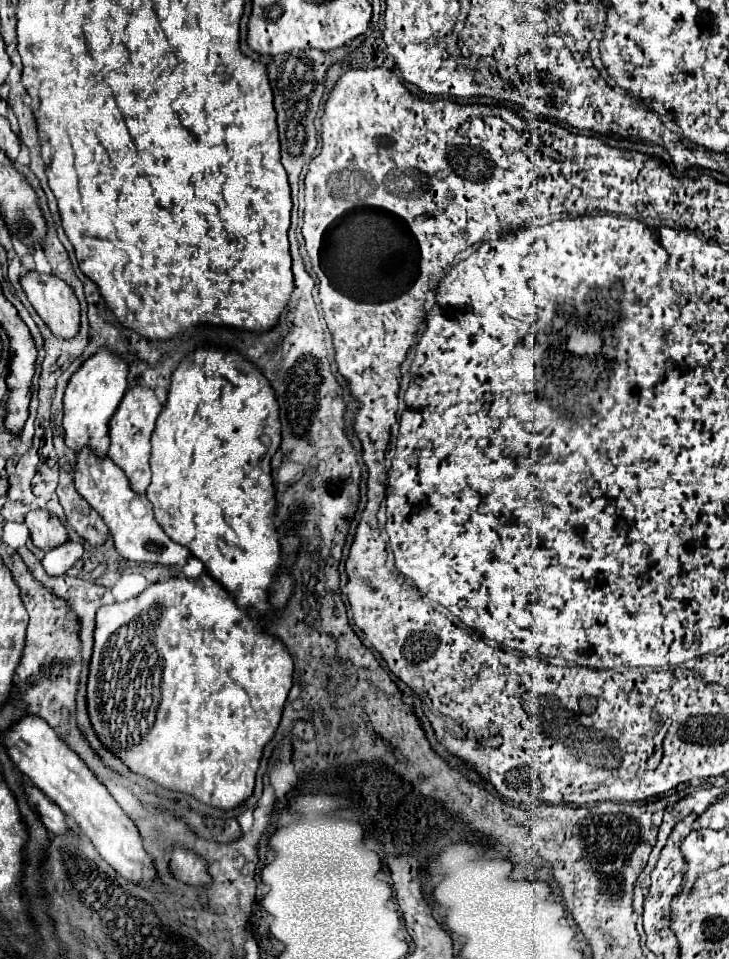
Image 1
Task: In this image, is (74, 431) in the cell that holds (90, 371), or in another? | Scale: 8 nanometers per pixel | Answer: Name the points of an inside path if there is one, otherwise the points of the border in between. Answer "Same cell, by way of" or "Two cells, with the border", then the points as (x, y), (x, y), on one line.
Same cell, by way of (83, 401)

